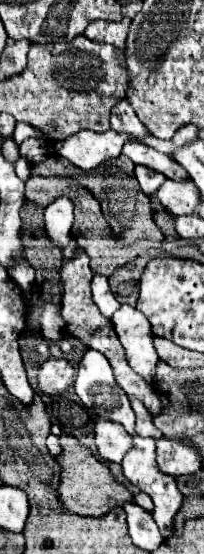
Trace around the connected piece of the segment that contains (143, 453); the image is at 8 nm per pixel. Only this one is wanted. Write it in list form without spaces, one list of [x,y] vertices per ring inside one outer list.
[[[134,436],[134,448],[127,452],[124,459],[122,460],[122,470],[124,470],[124,476],[134,484],[138,486],[142,492],[146,492],[152,502],[154,502],[154,520],[156,524],[160,526],[160,532],[164,538],[172,536],[172,518],[174,514],[178,512],[178,508],[182,506],[182,494],[180,490],[176,488],[176,480],[174,476],[168,476],[168,474],[162,474],[160,468],[158,468],[156,462],[156,445],[152,438],[138,438]]]

